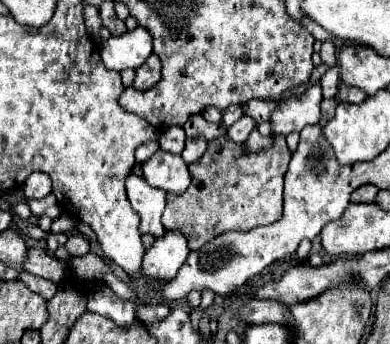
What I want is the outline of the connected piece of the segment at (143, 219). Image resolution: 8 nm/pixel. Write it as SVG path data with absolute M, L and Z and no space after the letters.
M134 173L126 179L126 193L132 207L140 215L140 233L152 233L154 237L162 237L164 227L160 217L164 211L166 193L150 187L140 175Z

